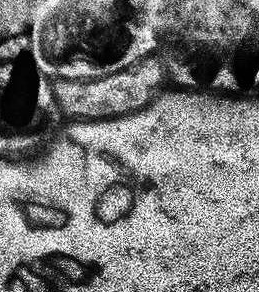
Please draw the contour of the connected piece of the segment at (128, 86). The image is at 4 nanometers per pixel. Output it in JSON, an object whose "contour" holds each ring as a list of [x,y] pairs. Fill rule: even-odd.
{"contour":[[[154,54],[127,70],[119,70],[119,74],[107,74],[107,78],[56,81],[53,84],[53,93],[61,107],[62,117],[70,121],[117,120],[121,116],[141,112],[152,104],[161,95],[166,84],[166,61],[160,55]]]}

